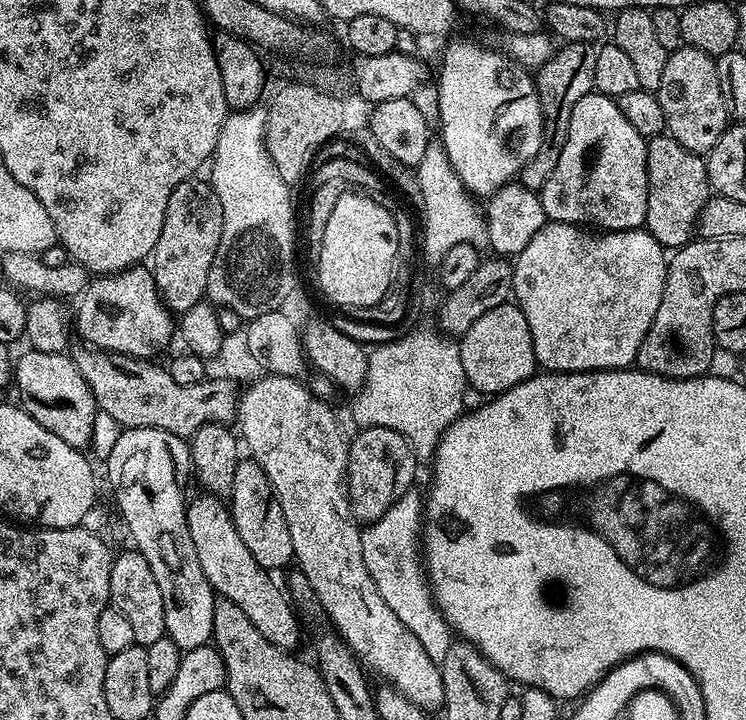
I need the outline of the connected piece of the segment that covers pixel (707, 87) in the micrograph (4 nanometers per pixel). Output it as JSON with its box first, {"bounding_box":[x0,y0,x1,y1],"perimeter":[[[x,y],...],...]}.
{"bounding_box":[655,46,730,154],"perimeter":[[[685,46],[670,52],[666,70],[662,70],[662,82],[655,93],[662,106],[667,135],[675,138],[682,146],[686,146],[686,150],[707,154],[718,142],[718,138],[722,138],[725,128],[730,123],[726,102],[722,102],[722,86],[718,86],[716,61],[702,50]]]}

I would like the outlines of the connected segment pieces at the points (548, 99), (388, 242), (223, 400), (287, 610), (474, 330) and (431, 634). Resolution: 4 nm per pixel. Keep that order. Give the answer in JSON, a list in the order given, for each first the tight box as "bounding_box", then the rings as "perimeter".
[{"bounding_box":[518,44,596,193],"perimeter":[[[564,44],[557,47],[552,57],[535,73],[536,89],[544,115],[544,136],[536,156],[529,160],[518,177],[519,183],[531,192],[539,193],[546,186],[550,174],[554,174],[554,166],[558,166],[558,154],[562,154],[562,146],[566,142],[570,114],[574,114],[574,106],[578,106],[578,102],[582,102],[582,98],[594,89],[595,57],[596,48],[591,44]]]},{"bounding_box":[316,191,398,310],"perimeter":[[[341,191],[318,248],[320,261],[316,264],[316,276],[321,290],[334,303],[345,304],[351,310],[373,307],[390,284],[390,270],[398,252],[395,215],[363,191]]]},{"bounding_box":[70,346,238,438],"perimeter":[[[91,346],[73,347],[70,355],[78,366],[78,374],[86,378],[86,386],[96,399],[96,407],[125,428],[161,428],[175,436],[190,438],[204,424],[228,424],[238,416],[238,388],[231,380],[200,380],[196,384],[179,384],[170,378],[167,367],[160,368],[148,358],[139,356],[124,356],[120,352],[103,352],[101,348]]]},{"bounding_box":[186,494,300,649],"perimeter":[[[207,494],[199,495],[187,501],[186,522],[194,550],[198,554],[198,562],[202,566],[202,574],[206,574],[213,592],[242,606],[242,614],[254,622],[254,630],[274,642],[274,646],[295,649],[295,644],[300,640],[300,626],[292,613],[293,601],[281,585],[280,589],[272,581],[273,573],[254,562],[254,554],[246,550],[246,542],[242,542],[225,501]]]},{"bounding_box":[458,302,537,397],"perimeter":[[[515,302],[486,310],[486,314],[482,314],[482,318],[478,318],[478,322],[474,322],[474,326],[470,326],[470,330],[459,337],[458,347],[467,387],[485,392],[485,397],[494,397],[499,392],[518,386],[518,382],[526,382],[531,376],[537,375],[530,322],[526,322],[526,314]]]},{"bounding_box":[361,490,454,661],"perimeter":[[[410,490],[401,500],[394,502],[382,518],[371,521],[361,531],[361,558],[370,570],[370,578],[382,596],[382,602],[398,616],[398,622],[418,638],[422,650],[434,661],[446,658],[446,650],[454,643],[454,633],[444,621],[436,600],[430,595],[427,575],[422,574],[422,521],[425,519],[422,496]]]}]

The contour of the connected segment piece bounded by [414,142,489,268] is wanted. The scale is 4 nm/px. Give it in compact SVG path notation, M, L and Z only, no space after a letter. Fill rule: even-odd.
M430 142L422 161L415 168L416 178L422 188L424 204L421 208L423 226L420 226L420 256L432 268L439 267L447 251L463 243L472 243L476 250L484 252L489 249L489 228L487 217L476 206L477 201L457 176L446 158L443 145Z

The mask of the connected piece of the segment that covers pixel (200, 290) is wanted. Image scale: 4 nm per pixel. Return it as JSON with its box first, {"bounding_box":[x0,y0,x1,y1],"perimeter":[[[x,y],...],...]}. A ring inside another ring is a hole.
{"bounding_box":[150,178,222,314],"perimeter":[[[193,178],[174,186],[170,202],[166,202],[166,214],[162,218],[162,234],[150,257],[152,277],[160,298],[169,312],[179,314],[190,310],[190,306],[201,303],[208,291],[210,266],[218,242],[222,238],[222,202],[207,179]]]}

